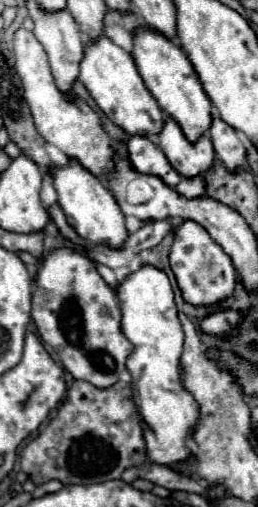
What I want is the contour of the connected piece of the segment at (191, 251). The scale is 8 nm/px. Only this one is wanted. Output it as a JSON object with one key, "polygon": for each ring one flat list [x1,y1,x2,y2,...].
{"polygon":[[185,220,177,226,169,262,175,272,177,284,183,292,183,298,189,304,195,304,195,306,219,304,221,300,231,296,235,288,237,278,235,278,235,268,231,264,231,258,223,252,223,248,215,240,211,240,207,230,203,230,203,226,199,226,197,222]]}

